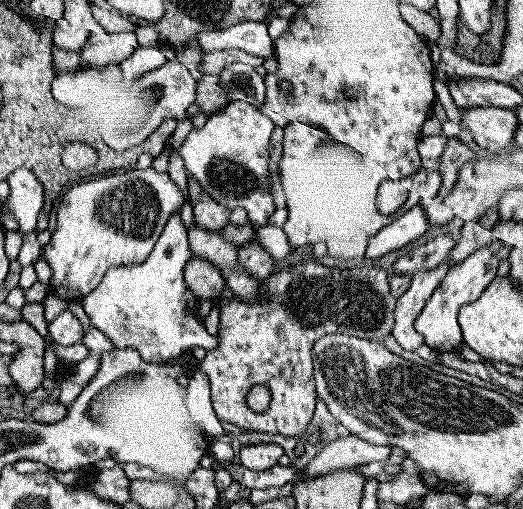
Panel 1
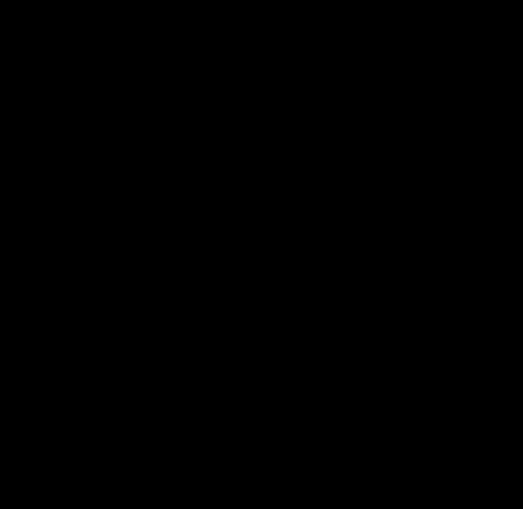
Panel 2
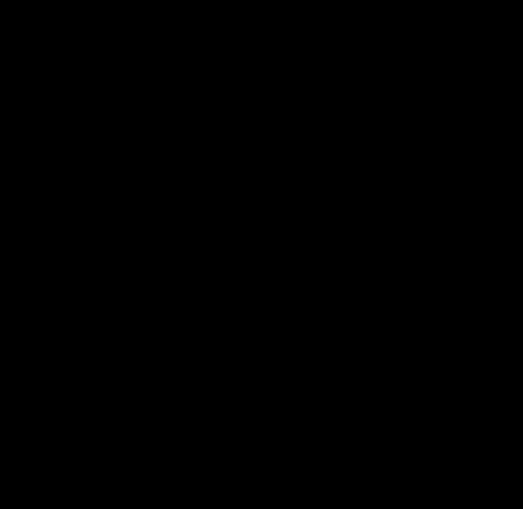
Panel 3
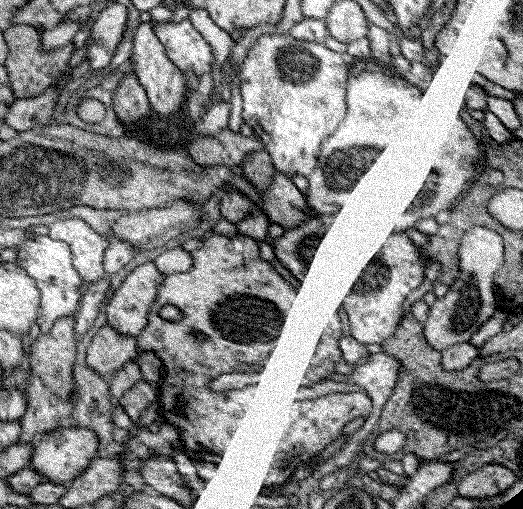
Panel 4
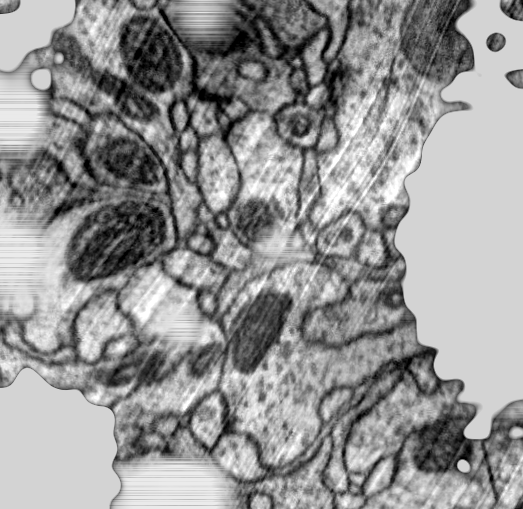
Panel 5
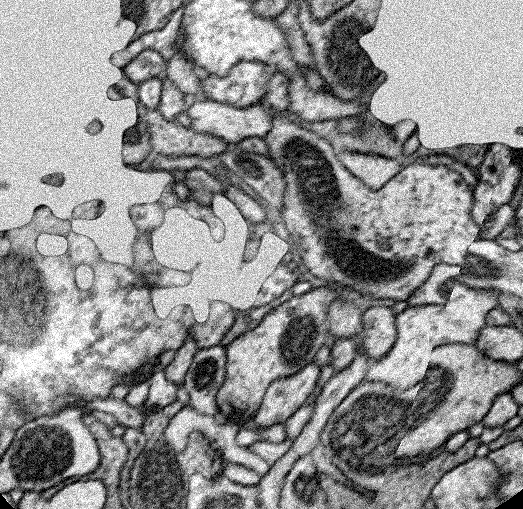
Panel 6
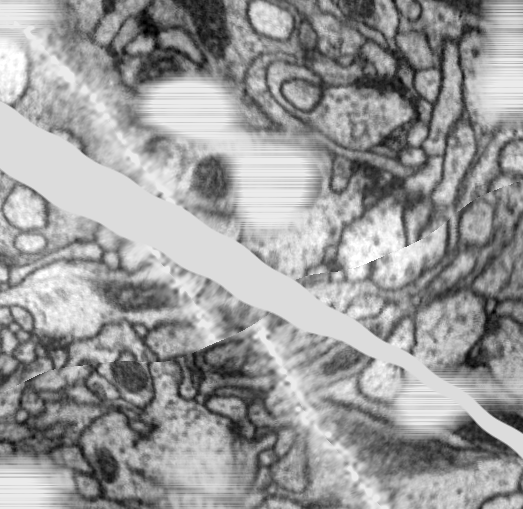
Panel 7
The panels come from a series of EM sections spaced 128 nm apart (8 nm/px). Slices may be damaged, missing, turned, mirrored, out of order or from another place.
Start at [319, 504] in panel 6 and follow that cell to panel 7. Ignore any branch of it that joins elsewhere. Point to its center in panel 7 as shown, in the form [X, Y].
[166, 73]

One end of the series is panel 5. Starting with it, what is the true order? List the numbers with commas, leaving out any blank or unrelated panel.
5, 6, 1, 4, 7

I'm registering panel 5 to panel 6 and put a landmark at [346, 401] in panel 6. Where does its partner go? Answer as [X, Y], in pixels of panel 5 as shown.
[180, 234]

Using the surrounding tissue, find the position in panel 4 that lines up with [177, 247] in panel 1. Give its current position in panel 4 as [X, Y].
[304, 170]

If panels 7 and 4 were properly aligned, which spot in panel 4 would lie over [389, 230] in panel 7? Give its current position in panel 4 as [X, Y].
[128, 334]

